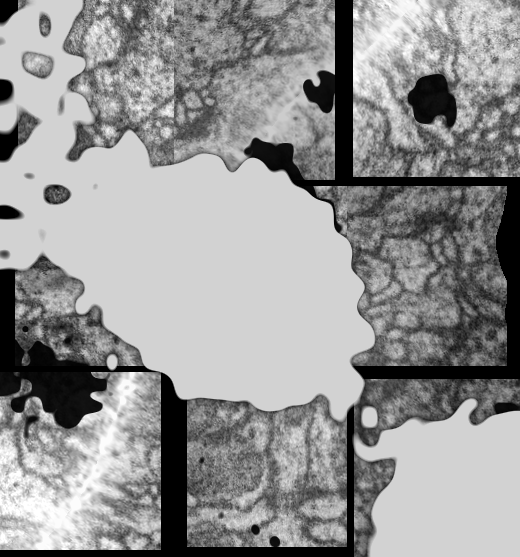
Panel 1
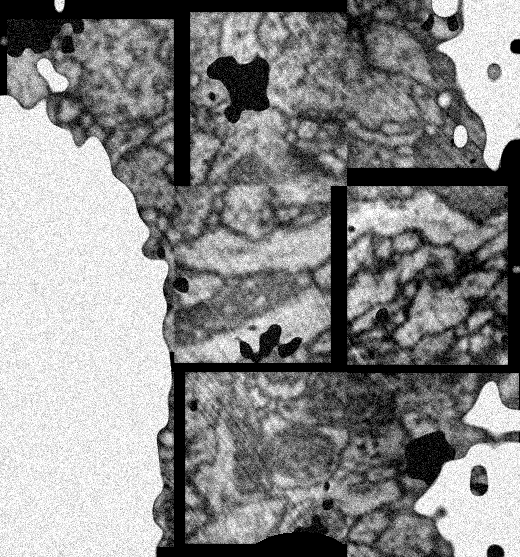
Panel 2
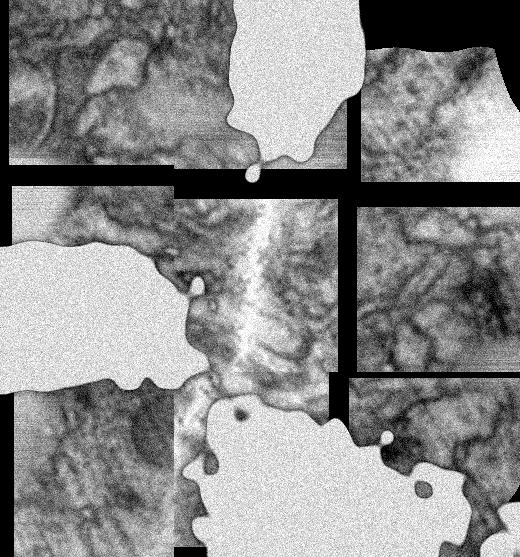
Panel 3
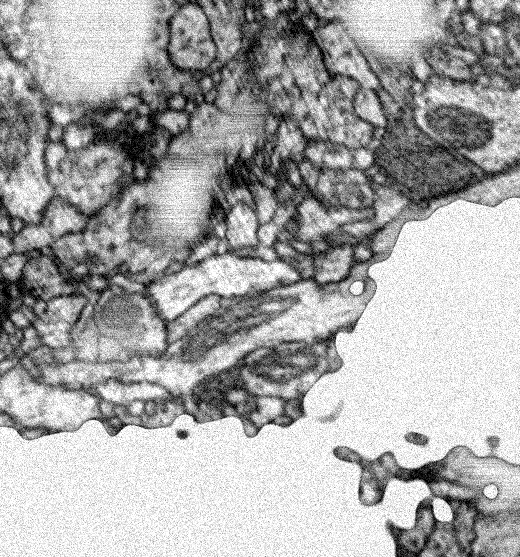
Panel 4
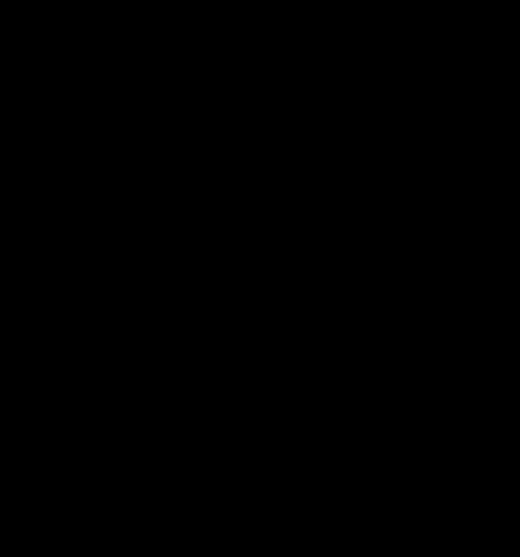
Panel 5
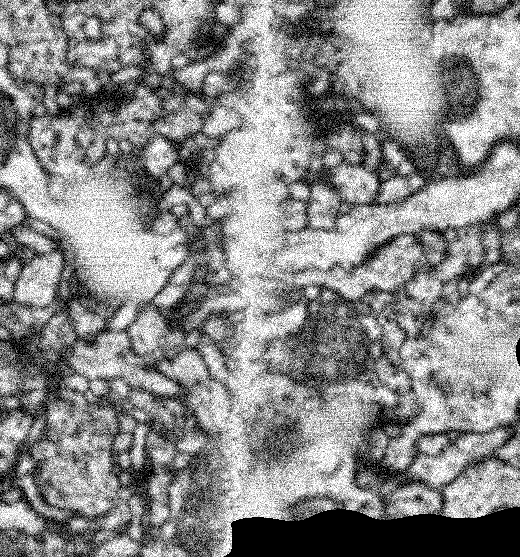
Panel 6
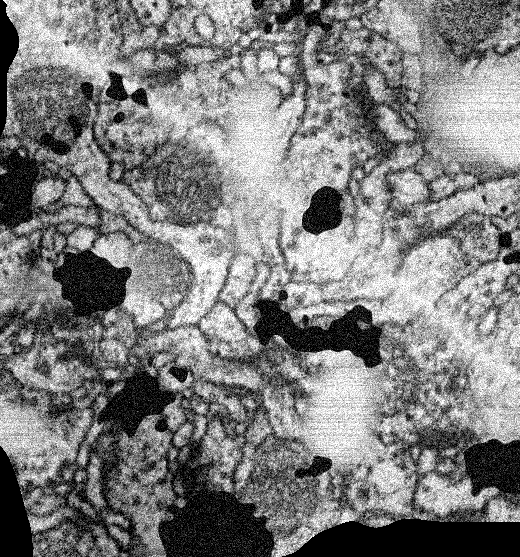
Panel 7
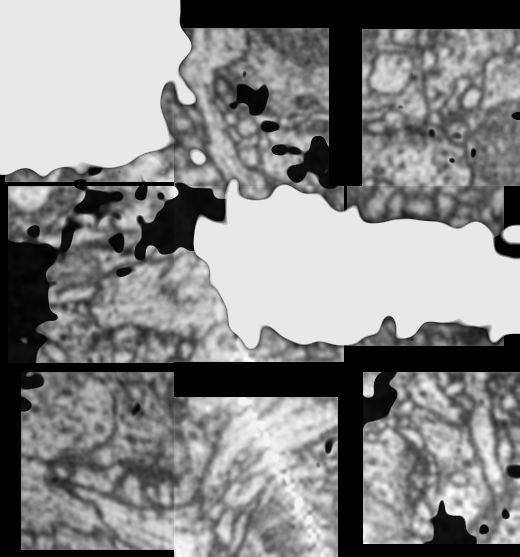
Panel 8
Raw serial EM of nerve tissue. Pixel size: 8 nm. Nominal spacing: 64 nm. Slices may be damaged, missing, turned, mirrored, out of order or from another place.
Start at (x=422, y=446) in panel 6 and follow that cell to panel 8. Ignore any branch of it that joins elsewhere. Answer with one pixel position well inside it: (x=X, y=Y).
(x=103, y=482)

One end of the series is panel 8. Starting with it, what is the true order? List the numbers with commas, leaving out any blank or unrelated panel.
8, 7, 6, 4, 3, 2, 1

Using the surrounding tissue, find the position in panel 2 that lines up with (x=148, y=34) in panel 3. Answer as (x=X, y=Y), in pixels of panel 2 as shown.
(x=362, y=14)

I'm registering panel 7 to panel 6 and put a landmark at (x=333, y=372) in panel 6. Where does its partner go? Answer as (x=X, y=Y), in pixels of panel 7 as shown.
(x=382, y=408)

